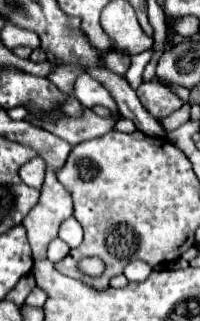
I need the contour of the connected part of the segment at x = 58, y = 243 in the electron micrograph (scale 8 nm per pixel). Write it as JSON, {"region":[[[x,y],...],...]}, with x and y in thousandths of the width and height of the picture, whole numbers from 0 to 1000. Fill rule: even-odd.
{"region":[[[270,741],[270,748],[250,754],[250,766],[240,766],[240,810],[250,810],[250,816],[290,816],[290,810],[310,810],[340,785],[350,785],[350,766],[340,766],[320,748]]]}

